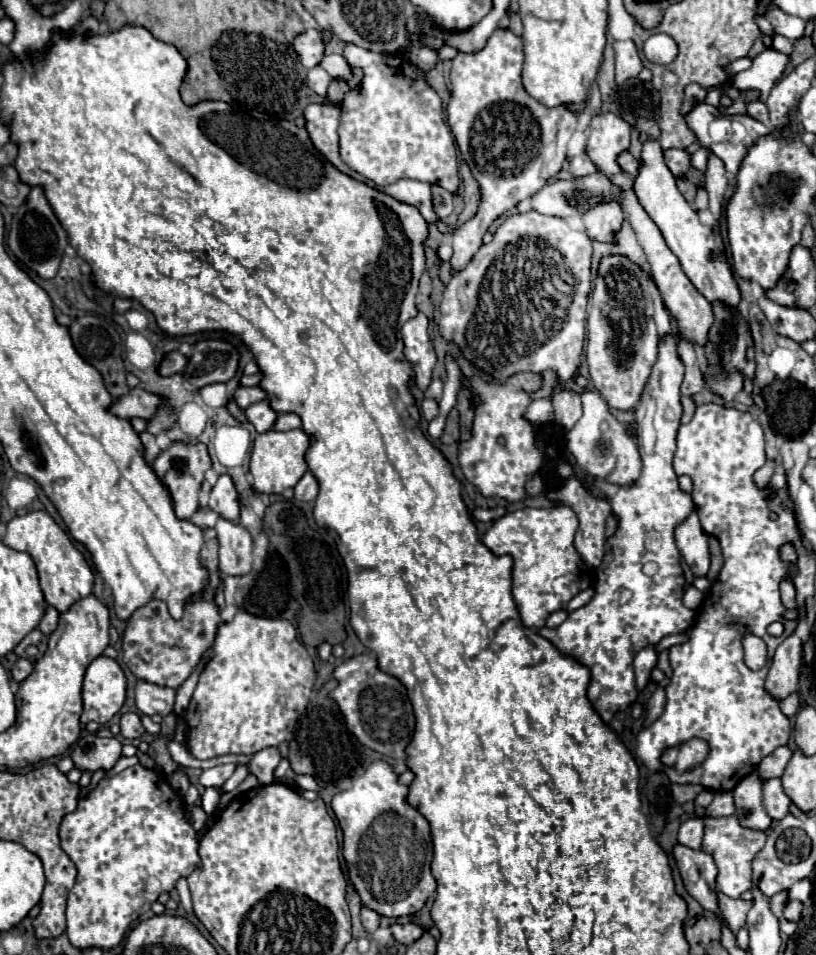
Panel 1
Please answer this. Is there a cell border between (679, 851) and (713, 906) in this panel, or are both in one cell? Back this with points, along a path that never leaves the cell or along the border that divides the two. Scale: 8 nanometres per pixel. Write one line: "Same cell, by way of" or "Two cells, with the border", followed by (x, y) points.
Same cell, by way of (696, 890)

